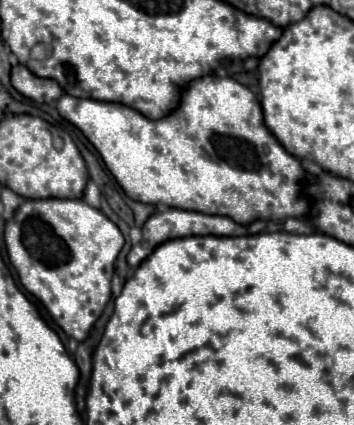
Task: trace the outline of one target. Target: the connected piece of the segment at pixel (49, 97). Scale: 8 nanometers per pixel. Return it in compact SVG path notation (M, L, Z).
M22 64L12 68L10 82L22 96L26 96L34 102L46 102L48 104L48 102L54 102L62 96L62 88L56 84L56 80L38 78Z

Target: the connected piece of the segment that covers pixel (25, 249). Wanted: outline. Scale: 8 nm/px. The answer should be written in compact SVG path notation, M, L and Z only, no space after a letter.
M26 200L14 214L12 220L6 222L4 240L8 248L8 256L12 266L18 272L22 286L40 300L40 304L48 310L52 320L78 342L86 340L94 322L102 316L112 292L110 280L114 274L114 262L118 252L124 246L124 236L118 226L108 220L100 210L88 206L84 200Z

